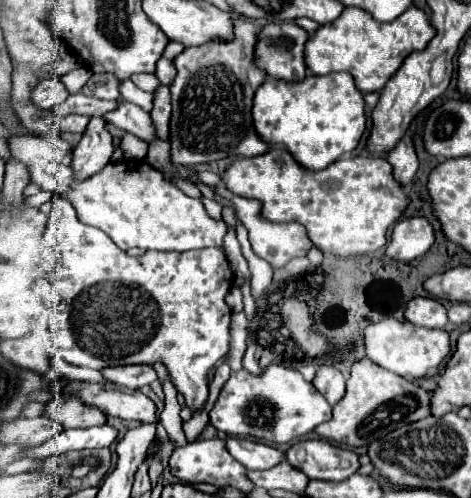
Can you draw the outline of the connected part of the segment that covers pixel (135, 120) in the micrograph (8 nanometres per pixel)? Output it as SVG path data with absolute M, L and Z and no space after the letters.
M122 100L120 106L114 112L104 114L104 118L108 122L112 122L114 126L122 128L124 132L138 136L146 144L152 144L156 140L156 130L154 130L154 124L152 124L152 116L148 112L144 112L140 106L134 106L130 102Z

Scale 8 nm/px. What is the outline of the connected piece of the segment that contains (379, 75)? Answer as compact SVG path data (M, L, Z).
M410 6L394 22L378 22L364 10L344 8L334 22L320 26L310 42L306 42L306 64L318 76L347 70L360 92L378 92L396 74L404 58L412 52L424 50L432 38L434 26L422 8Z

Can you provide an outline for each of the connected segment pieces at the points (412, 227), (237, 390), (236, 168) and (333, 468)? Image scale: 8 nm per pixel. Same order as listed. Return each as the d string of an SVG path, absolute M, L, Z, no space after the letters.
M424 216L402 218L392 230L392 240L386 248L386 254L394 260L408 262L426 254L434 240L434 226Z
M272 364L258 376L244 368L232 372L210 410L210 424L228 436L250 436L264 442L286 444L312 432L314 426L330 420L330 416L332 406L312 382L306 382L302 374L292 368Z
M272 146L270 152L254 158L240 158L236 160L224 174L222 184L244 198L258 198L264 204L264 216L272 222L300 222L306 226L310 240L322 252L330 252L336 256L356 256L356 254L370 254L386 244L388 228L396 224L402 212L408 208L410 198L404 186L394 178L394 168L384 158L374 156L346 156L336 160L324 170L312 172L300 166L294 156L280 148Z
M302 440L288 448L286 460L312 480L342 482L358 472L358 456L350 450L328 444L326 440Z

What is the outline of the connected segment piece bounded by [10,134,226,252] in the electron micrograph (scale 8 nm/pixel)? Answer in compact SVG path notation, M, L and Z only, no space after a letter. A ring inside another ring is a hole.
M26 134L22 140L10 140L10 150L18 160L26 162L32 182L42 190L70 200L80 222L100 228L122 250L138 246L144 250L186 252L224 244L226 224L212 220L200 200L182 194L162 176L162 172L146 162L110 162L100 172L76 180L74 170L62 164L62 150L58 144L60 140L42 140L42 136Z

